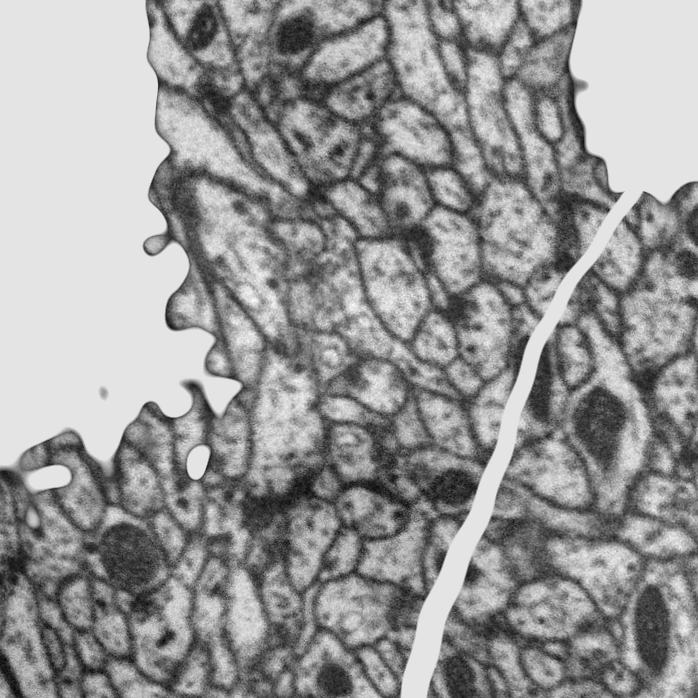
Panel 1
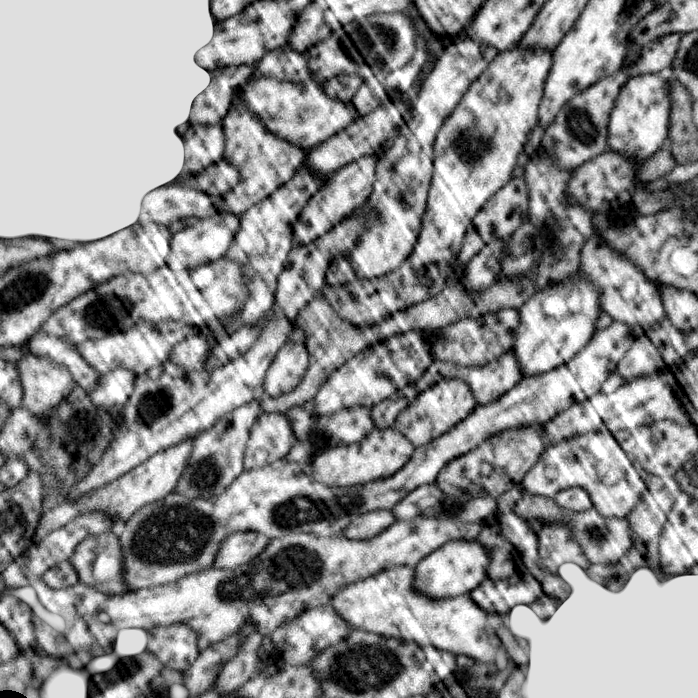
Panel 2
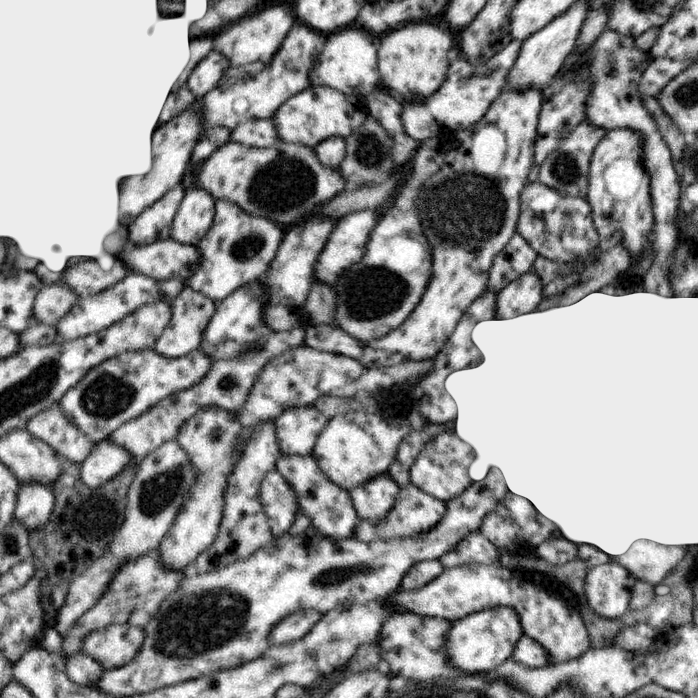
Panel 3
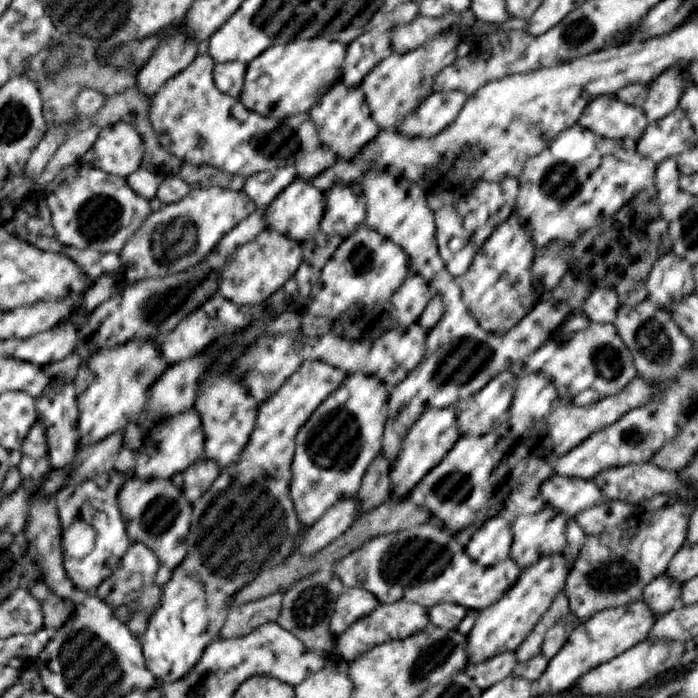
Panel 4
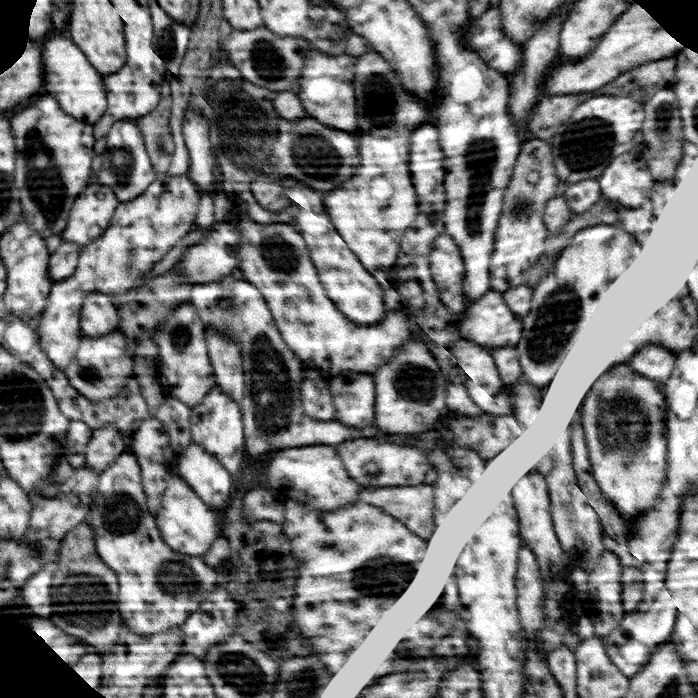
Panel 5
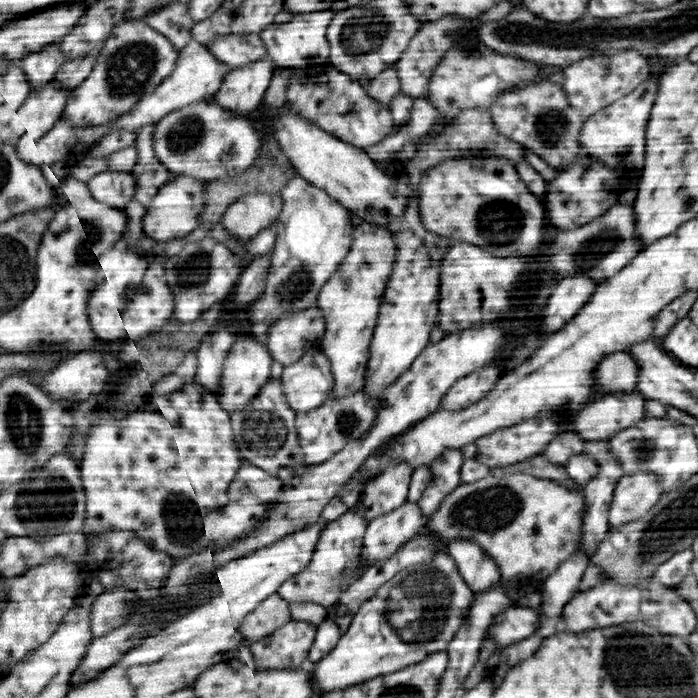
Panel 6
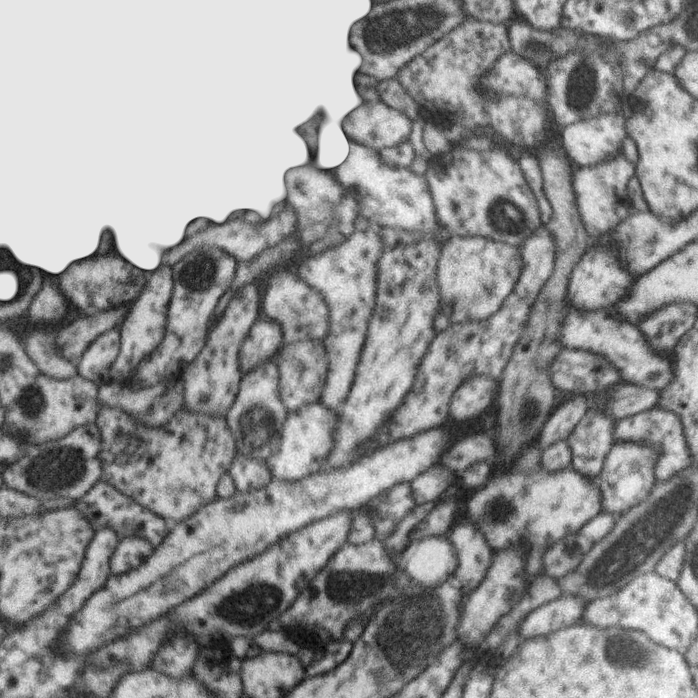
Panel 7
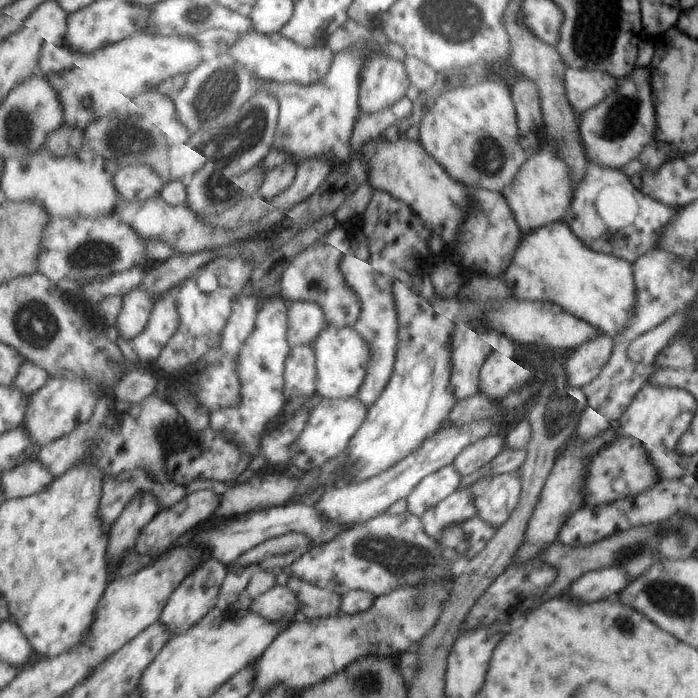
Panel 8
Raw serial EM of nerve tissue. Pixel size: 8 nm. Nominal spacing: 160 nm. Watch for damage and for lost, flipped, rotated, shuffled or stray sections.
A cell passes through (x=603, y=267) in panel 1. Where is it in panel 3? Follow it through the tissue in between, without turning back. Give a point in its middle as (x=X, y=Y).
(x=478, y=643)

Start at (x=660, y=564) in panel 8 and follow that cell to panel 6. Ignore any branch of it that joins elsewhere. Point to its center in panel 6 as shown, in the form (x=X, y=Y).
(x=608, y=605)

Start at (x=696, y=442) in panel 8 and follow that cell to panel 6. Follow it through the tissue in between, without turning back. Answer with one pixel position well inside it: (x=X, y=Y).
(x=670, y=449)

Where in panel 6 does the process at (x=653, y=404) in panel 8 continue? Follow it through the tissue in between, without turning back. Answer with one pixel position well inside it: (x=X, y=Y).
(x=638, y=492)

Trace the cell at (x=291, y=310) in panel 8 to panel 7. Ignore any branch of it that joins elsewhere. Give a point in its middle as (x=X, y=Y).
(x=264, y=340)

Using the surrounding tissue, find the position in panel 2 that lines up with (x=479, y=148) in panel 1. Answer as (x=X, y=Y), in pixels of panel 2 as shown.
(x=539, y=423)

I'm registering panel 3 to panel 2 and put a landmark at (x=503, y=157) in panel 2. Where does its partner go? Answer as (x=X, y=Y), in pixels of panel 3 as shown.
(x=503, y=217)

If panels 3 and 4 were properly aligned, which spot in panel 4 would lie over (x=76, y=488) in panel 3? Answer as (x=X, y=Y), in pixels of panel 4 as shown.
(x=629, y=266)

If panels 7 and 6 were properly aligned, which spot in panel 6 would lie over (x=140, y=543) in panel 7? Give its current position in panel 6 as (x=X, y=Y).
(x=133, y=574)

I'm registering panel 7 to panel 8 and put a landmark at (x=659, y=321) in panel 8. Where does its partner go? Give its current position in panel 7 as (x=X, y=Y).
(x=647, y=361)

